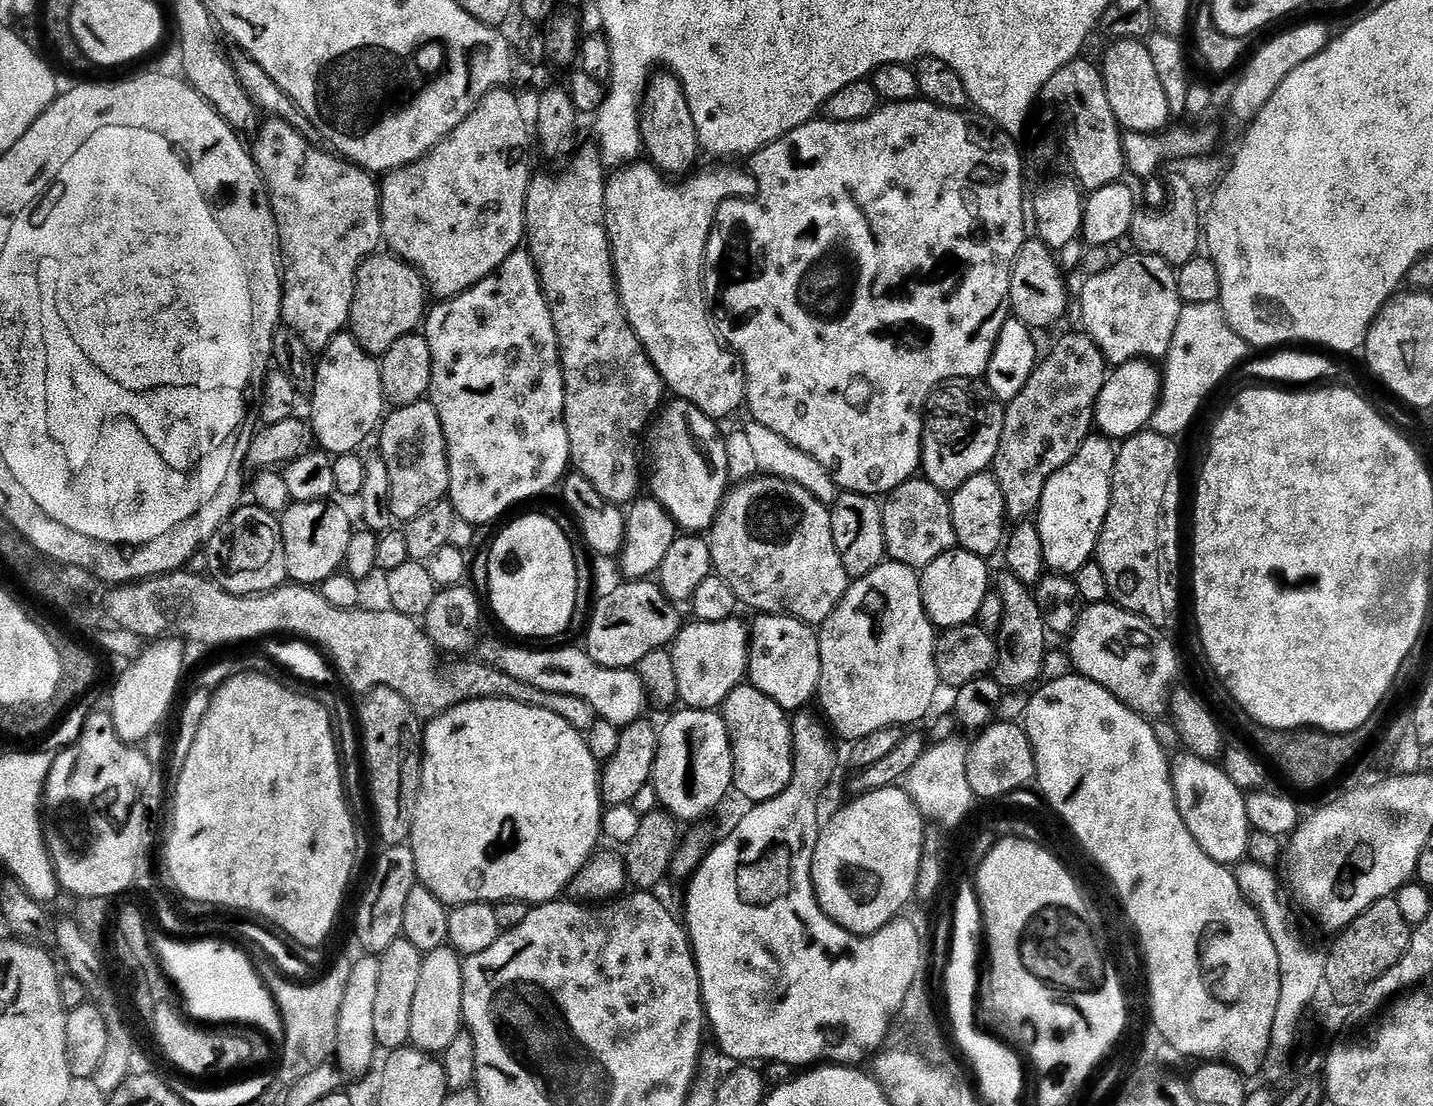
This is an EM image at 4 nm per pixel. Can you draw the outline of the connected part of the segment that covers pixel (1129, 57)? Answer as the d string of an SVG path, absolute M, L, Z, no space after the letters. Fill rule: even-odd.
M1136 38L1117 39L1109 43L1104 52L1102 81L1107 111L1116 115L1116 120L1129 132L1156 134L1164 130L1170 121L1168 100L1159 84L1150 54L1145 45Z

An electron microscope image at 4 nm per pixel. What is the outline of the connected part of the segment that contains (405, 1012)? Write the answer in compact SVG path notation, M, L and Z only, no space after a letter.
M399 938L378 957L380 970L372 1010L372 1028L377 1047L391 1052L409 1041L410 1010L413 1008L414 990L417 989L420 977L422 954L406 939Z

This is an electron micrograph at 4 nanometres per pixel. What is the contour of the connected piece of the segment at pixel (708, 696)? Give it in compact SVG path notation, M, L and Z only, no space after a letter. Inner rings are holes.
M729 618L727 620L710 622L709 624L692 622L688 628L688 676L693 680L692 689L684 689L680 696L689 708L716 710L723 705L725 698L738 685L745 683L748 670L748 646L750 643L750 628L747 623Z

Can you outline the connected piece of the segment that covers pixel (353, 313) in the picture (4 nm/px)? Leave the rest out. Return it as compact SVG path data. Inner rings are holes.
M378 252L363 261L356 270L353 296L360 304L352 304L349 312L350 334L369 355L380 357L401 336L411 335L426 314L426 285L420 273L400 257ZM368 304L368 312L360 312Z

